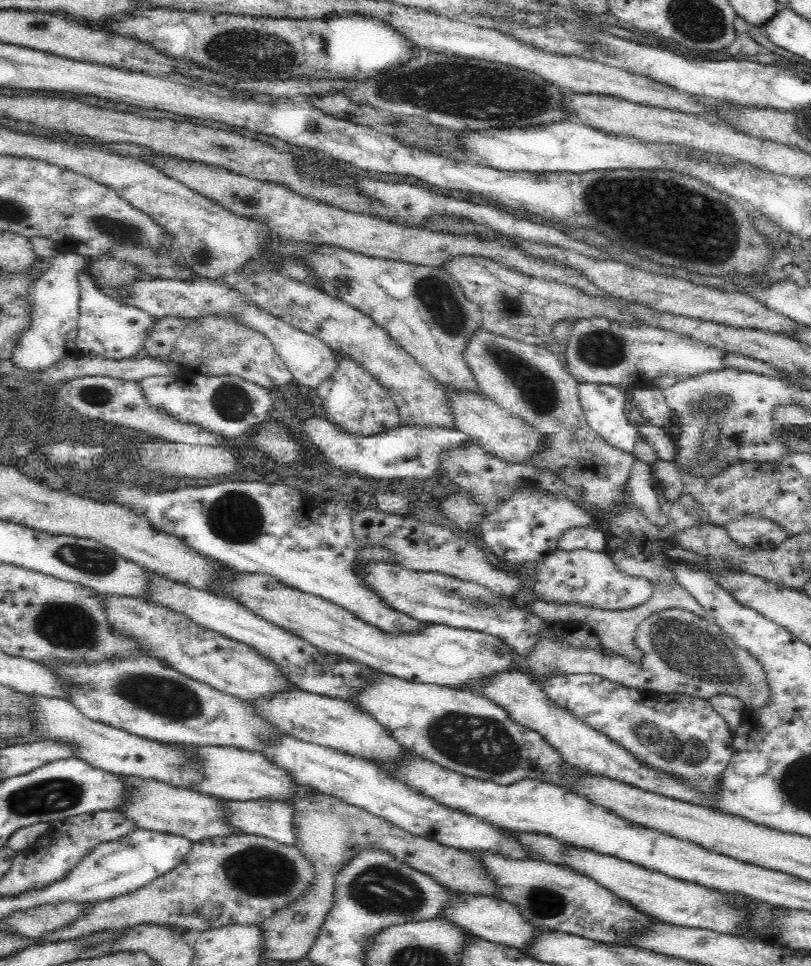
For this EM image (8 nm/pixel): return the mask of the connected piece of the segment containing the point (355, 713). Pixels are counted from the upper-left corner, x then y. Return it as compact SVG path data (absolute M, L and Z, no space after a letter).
M294 689L278 693L271 699L250 703L260 717L277 726L284 735L372 761L380 768L388 769L388 772L399 771L402 763L420 757L413 750L402 746L387 728L353 701Z

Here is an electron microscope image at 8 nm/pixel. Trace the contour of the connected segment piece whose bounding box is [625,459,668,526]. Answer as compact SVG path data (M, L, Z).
M636 459L636 464L632 466L630 478L626 481L625 486L630 493L630 503L642 509L642 513L650 522L664 526L668 522L668 517L660 511L657 490L652 485L652 478L651 465Z

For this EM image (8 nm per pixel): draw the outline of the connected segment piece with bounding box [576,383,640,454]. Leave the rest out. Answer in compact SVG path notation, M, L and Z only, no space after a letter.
M579 383L576 389L579 392L578 396L582 410L592 429L610 447L632 454L640 437L638 436L637 428L632 426L625 415L625 405L628 402L628 397L625 396L625 393L622 393L610 384Z

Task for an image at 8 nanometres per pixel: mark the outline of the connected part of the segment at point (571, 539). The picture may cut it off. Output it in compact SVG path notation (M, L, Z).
M572 526L562 532L562 536L556 540L554 550L572 552L573 550L589 550L604 552L606 535L604 531L590 526Z

